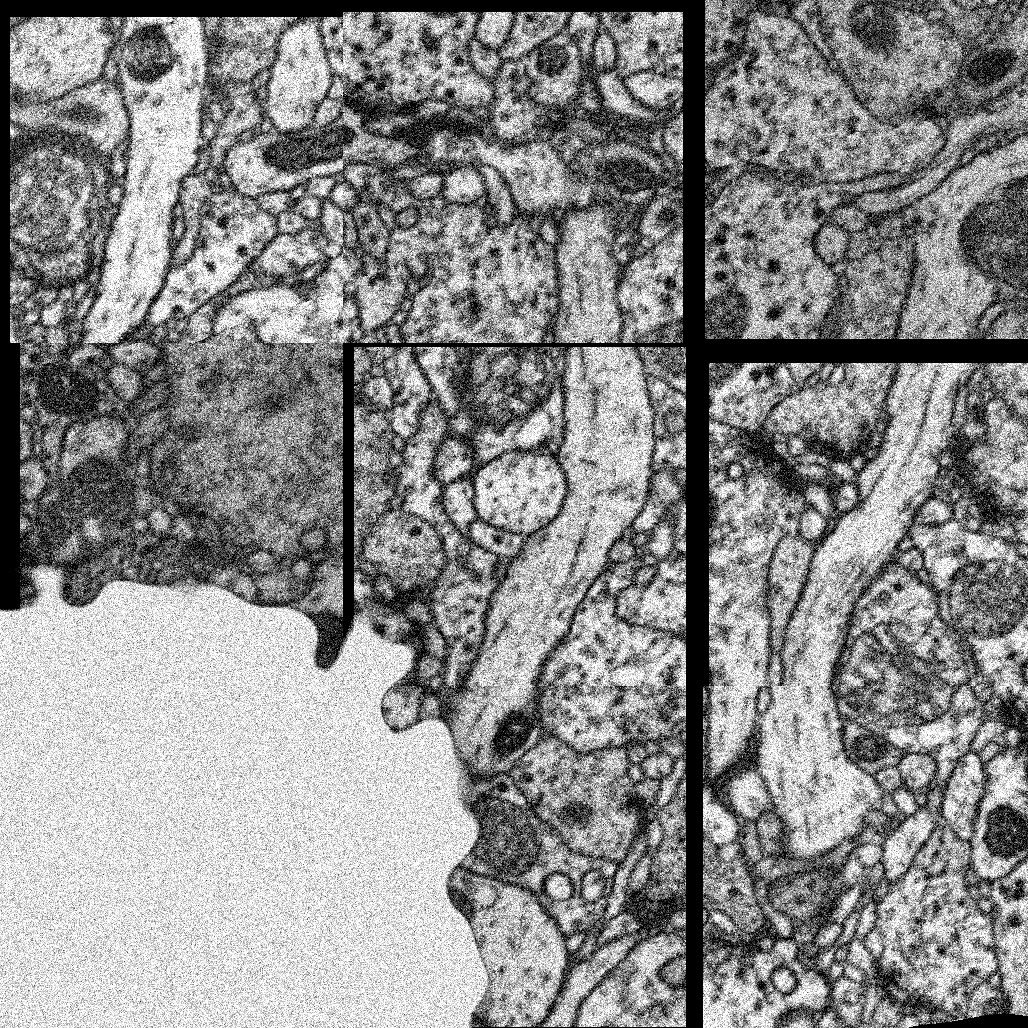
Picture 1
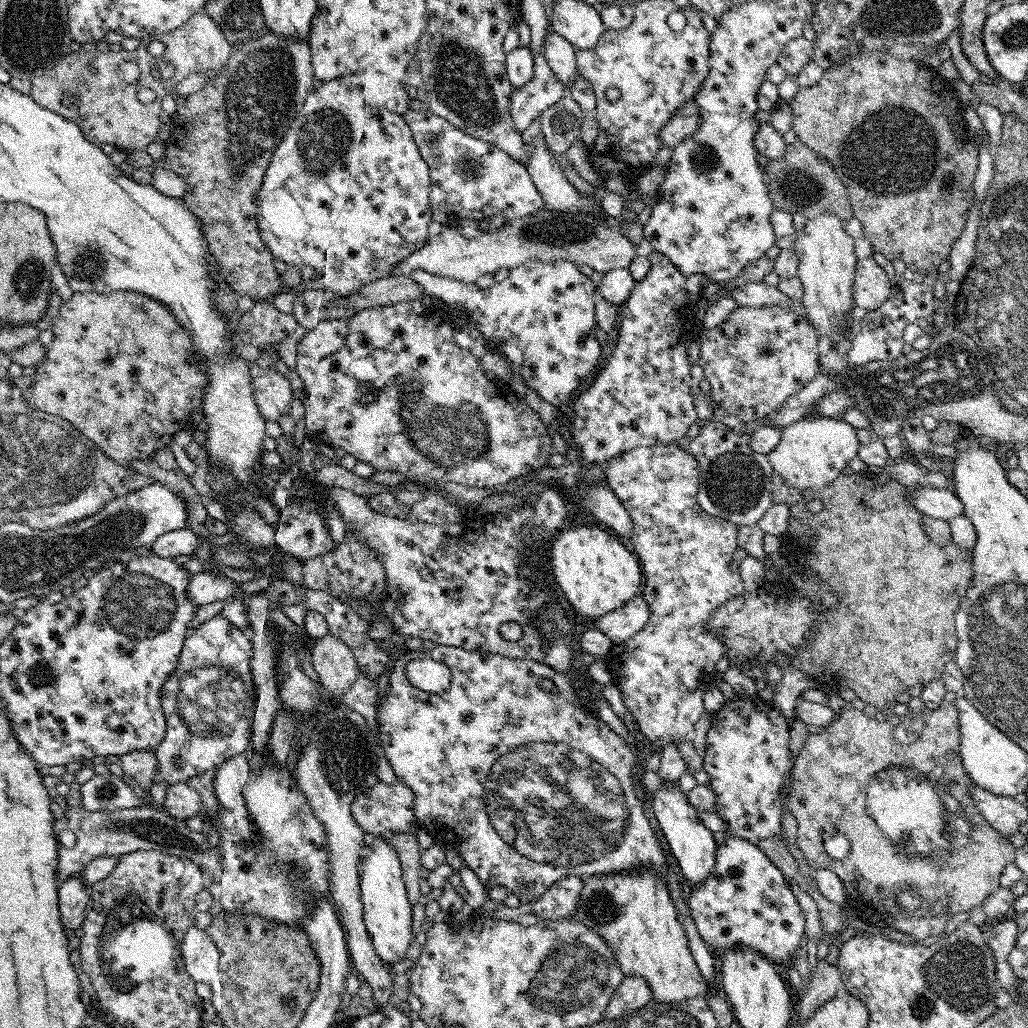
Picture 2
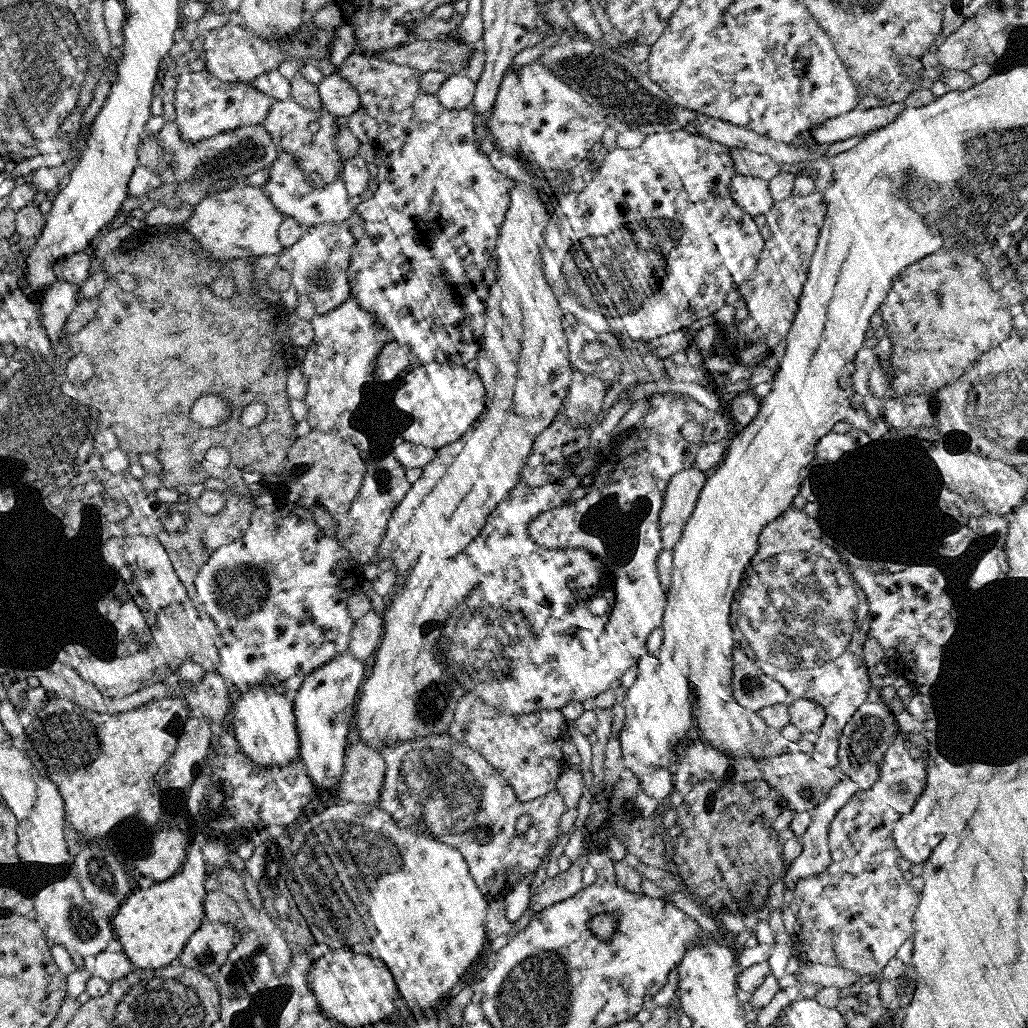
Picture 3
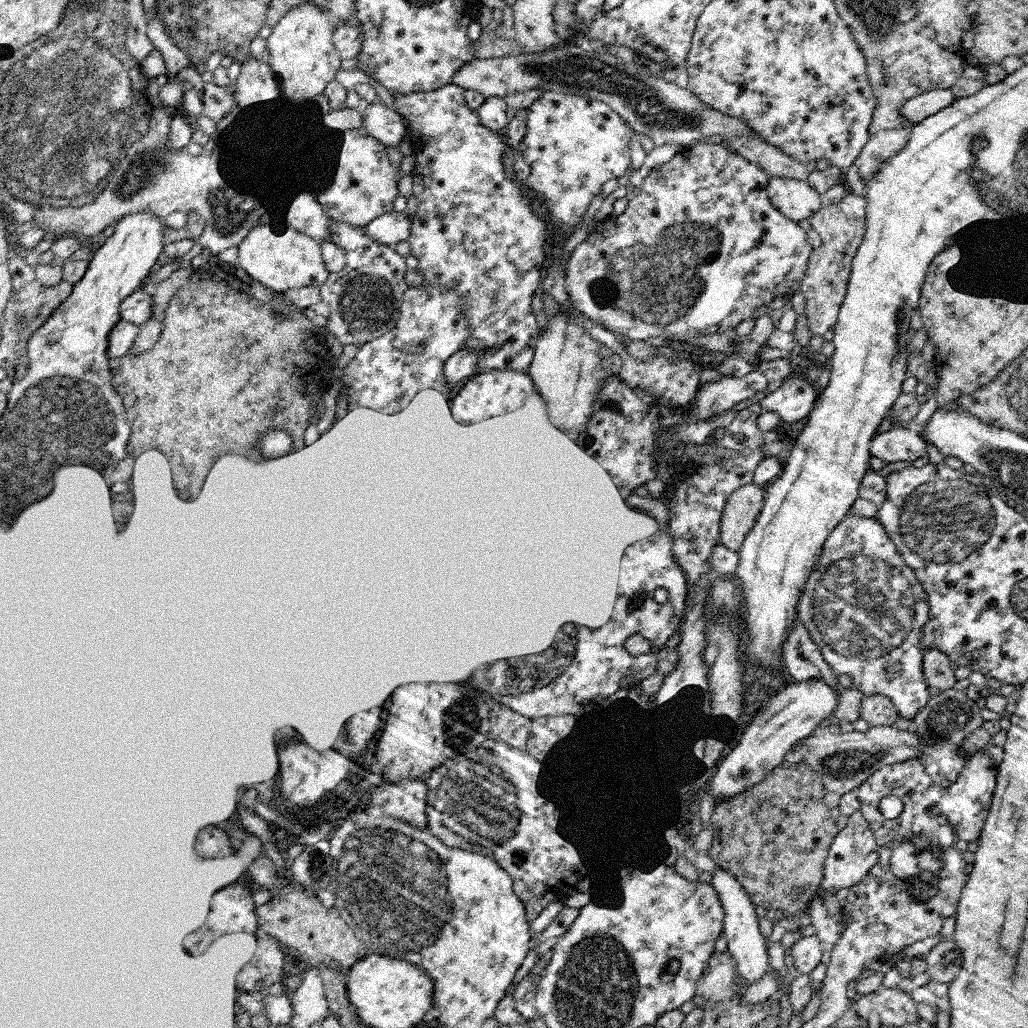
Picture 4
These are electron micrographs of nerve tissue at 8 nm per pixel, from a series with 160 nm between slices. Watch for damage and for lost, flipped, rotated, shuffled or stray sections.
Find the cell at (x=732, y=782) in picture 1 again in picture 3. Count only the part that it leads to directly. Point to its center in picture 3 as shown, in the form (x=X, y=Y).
(x=804, y=782)

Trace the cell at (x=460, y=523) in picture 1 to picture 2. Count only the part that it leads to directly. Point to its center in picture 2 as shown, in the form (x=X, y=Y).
(x=627, y=620)

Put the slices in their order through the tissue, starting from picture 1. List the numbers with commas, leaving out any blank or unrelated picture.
1, 3, 4, 2

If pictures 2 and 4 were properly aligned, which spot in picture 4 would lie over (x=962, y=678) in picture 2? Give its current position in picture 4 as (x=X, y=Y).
(x=116, y=475)

